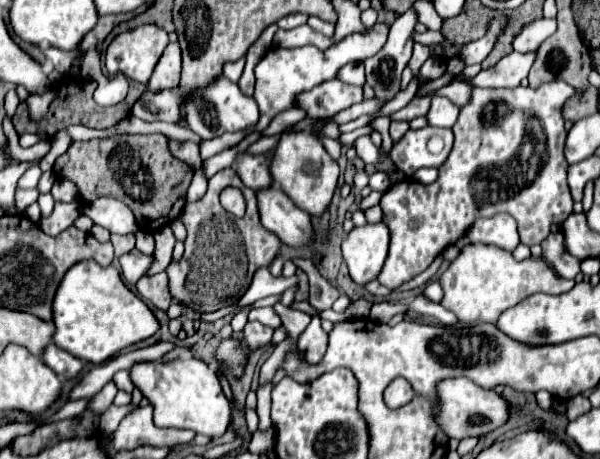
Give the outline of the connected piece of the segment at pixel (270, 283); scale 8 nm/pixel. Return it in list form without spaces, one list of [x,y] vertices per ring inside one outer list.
[[[259,268],[253,276],[253,282],[251,282],[247,294],[243,294],[243,298],[239,300],[239,306],[251,306],[253,302],[257,302],[261,298],[273,296],[273,294],[283,294],[287,288],[295,286],[297,282],[296,275],[289,278],[275,277],[269,272],[269,268]]]

